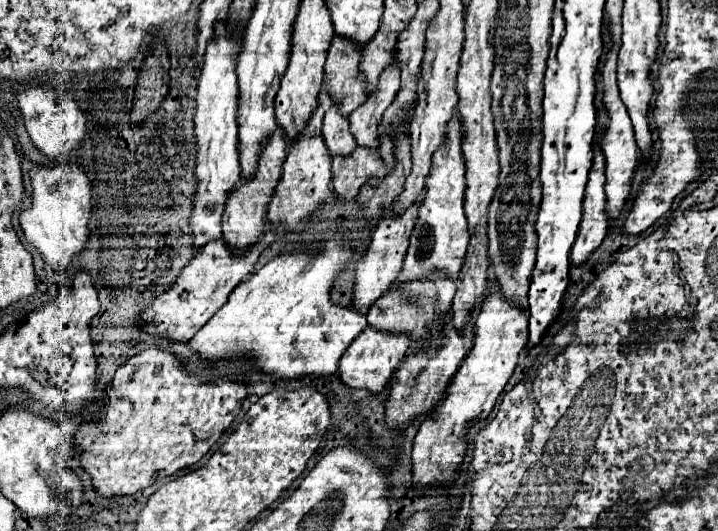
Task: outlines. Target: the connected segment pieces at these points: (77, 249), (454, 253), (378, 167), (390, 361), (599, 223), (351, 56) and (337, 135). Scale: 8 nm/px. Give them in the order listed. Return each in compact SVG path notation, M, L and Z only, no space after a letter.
M61 162L54 168L34 166L30 170L32 180L32 204L20 212L20 226L26 240L44 256L54 270L64 270L76 254L80 254L88 242L88 218L90 218L90 190L92 184L80 165Z
M458 114L448 124L448 134L444 144L436 150L432 170L426 178L426 194L422 198L414 230L410 234L410 246L404 256L404 268L396 282L406 282L406 278L426 278L430 270L444 270L446 276L456 278L460 272L466 248L468 248L468 224L464 216L464 158L462 158L462 124Z
M356 148L350 156L332 160L332 190L342 200L352 200L364 184L378 186L378 180L386 176L386 164L376 150Z
M366 328L348 346L346 354L340 358L338 376L350 388L366 388L370 394L380 394L382 390L386 390L388 380L398 370L398 366L400 366L402 358L406 356L408 348L410 348L410 338L402 338L402 334L394 336L394 334L386 334L386 332Z
M594 150L594 162L588 176L586 198L582 206L582 222L580 222L580 230L570 256L572 266L582 266L608 234L604 182L606 182L604 156L598 150Z
M334 36L328 60L326 60L326 90L334 104L342 106L342 114L346 118L366 102L366 86L364 78L360 74L360 48L344 40L340 36Z
M332 106L324 114L322 138L324 138L326 148L330 150L332 158L334 158L334 154L350 154L350 150L354 150L356 142L354 142L354 136L350 134L350 124L338 112L338 106Z

